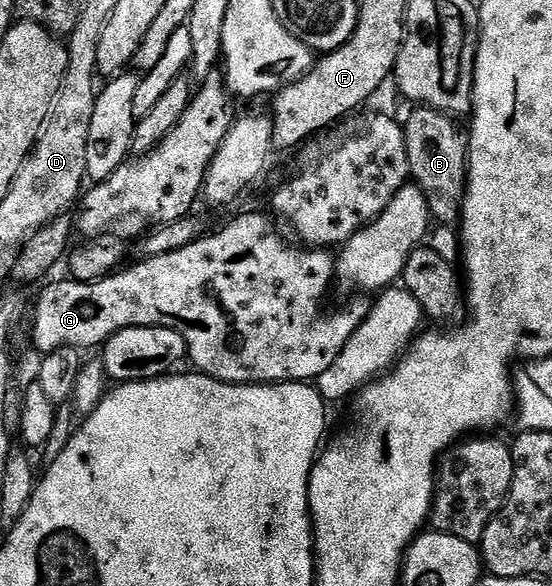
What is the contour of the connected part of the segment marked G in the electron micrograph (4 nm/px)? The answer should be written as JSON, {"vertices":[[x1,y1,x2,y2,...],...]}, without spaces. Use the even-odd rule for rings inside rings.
{"vertices":[[243,214,240,218,232,220,228,226,220,228,216,234,208,233,199,238,196,242,191,242,185,248,177,252,165,252,165,256,153,256,144,262,135,262,131,267,112,272,105,278,98,278,96,282,77,282,66,280,67,282,55,282,52,286,47,286,39,294,39,299,35,302,35,319,31,322,31,342,39,349,40,355,48,354,56,350,58,346,73,346,80,352,86,352,94,348,102,347,103,343,111,339,111,335,121,332,125,328,134,326,164,326,173,328,185,340,187,345,187,358,192,362,194,369,200,374,207,374,211,378,220,378,223,382,234,382,236,384,270,384,272,382,310,382,314,383,341,356,341,348,353,336,359,325,366,320,368,312,371,310,371,302,366,297,359,296,356,302,351,302,347,310,335,310,332,314,319,314,319,305,323,302,323,297,327,294,327,289,333,286,335,278,336,255,327,248,304,248,294,241,286,242,281,235,275,231,276,223,270,217,266,218,263,214]]}

